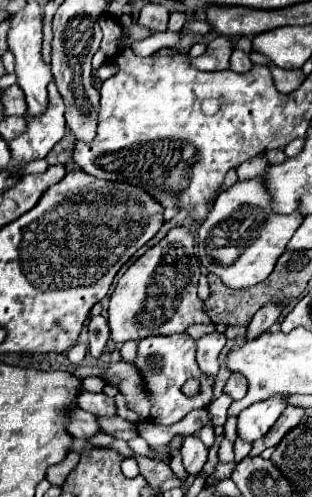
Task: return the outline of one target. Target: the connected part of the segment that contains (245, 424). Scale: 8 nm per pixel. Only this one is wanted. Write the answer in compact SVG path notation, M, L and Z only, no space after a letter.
M273 395L261 403L253 403L251 407L239 413L237 433L245 441L253 443L255 439L263 437L275 425L275 421L281 417L285 407L287 407L285 395Z

